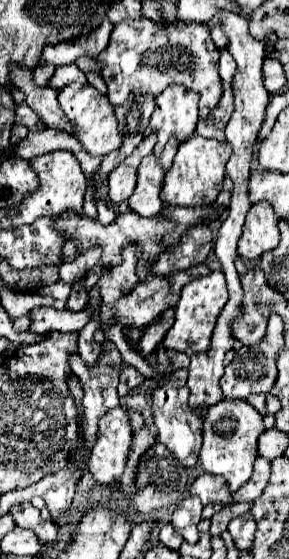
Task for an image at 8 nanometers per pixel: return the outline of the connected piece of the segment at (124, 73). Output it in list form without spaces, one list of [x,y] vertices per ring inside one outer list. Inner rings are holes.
[[[147,17],[137,21],[129,19],[115,25],[107,49],[101,51],[97,59],[103,63],[103,79],[109,87],[107,97],[111,105],[121,105],[131,95],[149,93],[157,97],[173,83],[171,75],[181,75],[181,85],[199,93],[199,119],[209,117],[223,95],[217,63],[219,47],[209,35],[209,25],[159,25]]]

